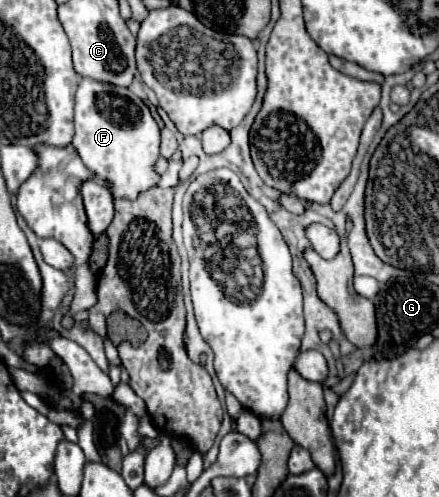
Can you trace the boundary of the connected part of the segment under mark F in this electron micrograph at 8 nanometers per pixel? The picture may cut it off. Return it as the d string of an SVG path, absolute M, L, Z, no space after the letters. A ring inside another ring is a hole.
M82 78L76 92L74 124L76 134L72 146L100 182L112 182L114 196L134 200L140 192L156 186L160 176L154 172L154 164L160 158L160 128L148 106L134 92L108 82Z

